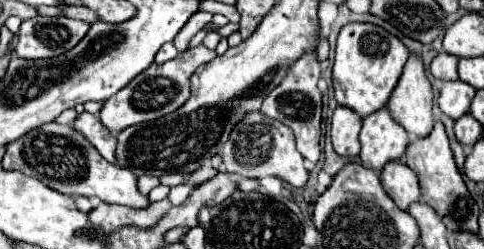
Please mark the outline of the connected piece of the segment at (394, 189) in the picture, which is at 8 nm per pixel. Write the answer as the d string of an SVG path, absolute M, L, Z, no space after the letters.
M387 164L385 172L379 174L385 192L393 198L397 208L409 210L413 202L421 202L421 188L417 176L405 164Z

